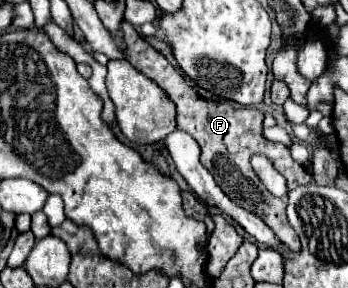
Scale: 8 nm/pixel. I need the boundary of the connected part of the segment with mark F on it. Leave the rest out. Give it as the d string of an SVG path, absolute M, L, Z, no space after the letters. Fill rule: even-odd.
M122 21L120 23L120 31L122 31L122 39L124 39L124 55L126 61L130 61L140 73L146 73L146 77L150 77L152 81L156 81L166 93L168 97L174 101L176 105L176 121L178 121L178 129L186 131L188 135L192 135L196 139L196 143L202 149L200 161L202 165L212 171L214 181L222 187L222 191L240 207L256 213L270 229L274 229L274 233L278 235L278 239L282 243L286 243L294 253L300 251L300 239L296 235L296 231L290 227L288 219L286 219L286 205L288 205L288 197L276 199L272 197L266 187L256 179L252 167L250 167L250 155L254 153L264 153L266 157L272 159L274 167L288 179L288 189L294 189L298 185L310 183L312 175L310 171L306 171L300 163L296 163L290 157L290 151L286 145L280 143L272 143L262 135L262 119L264 113L256 107L232 107L230 103L216 103L216 101L208 101L203 97L198 97L198 93L194 91L184 77L172 67L172 63L162 57L158 51L154 51L140 35L138 31Z

